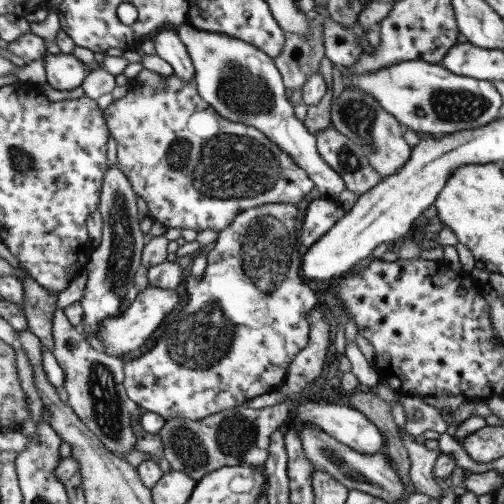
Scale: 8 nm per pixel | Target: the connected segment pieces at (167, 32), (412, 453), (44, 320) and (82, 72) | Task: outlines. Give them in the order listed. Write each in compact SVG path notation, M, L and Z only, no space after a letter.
M163 27L163 29L159 29L159 33L153 39L157 54L173 65L175 75L179 75L185 81L191 81L196 76L196 66L192 61L187 45L179 37L176 28Z
M397 427L397 431L401 431L401 444L403 444L403 448L405 448L405 452L407 452L407 458L409 458L409 470L408 475L409 478L415 487L415 492L425 494L429 496L432 500L438 500L442 497L440 486L433 481L431 478L431 468L433 466L433 462L435 462L435 458L440 455L438 448L433 448L433 450L427 449L424 444L418 444L413 441L414 436L409 433L403 432L401 428Z
M30 275L22 278L21 282L24 287L24 309L29 317L29 330L33 331L52 353L55 343L53 323L58 309L57 296L48 292Z
M45 52L45 70L48 84L57 90L75 90L83 86L83 82L95 69L98 63L81 62L75 54L51 54Z

